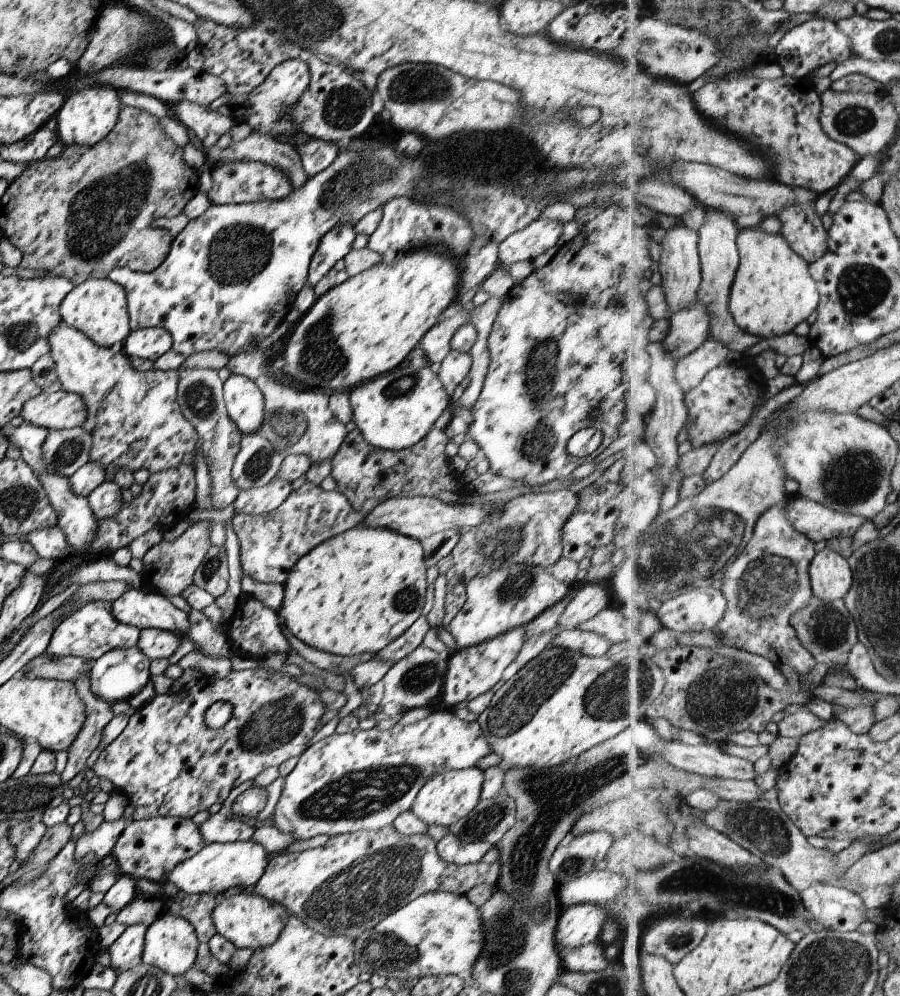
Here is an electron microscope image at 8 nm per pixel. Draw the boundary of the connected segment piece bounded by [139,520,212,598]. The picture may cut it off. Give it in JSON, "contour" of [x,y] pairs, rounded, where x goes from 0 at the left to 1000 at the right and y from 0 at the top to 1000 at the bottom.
{"contour":[[[219,523],[210,527],[192,544],[177,543],[170,547],[158,562],[158,571],[154,576],[157,589],[163,589],[182,599],[197,598],[213,585],[213,578],[218,570],[227,561],[228,555],[236,547],[232,542],[236,523]]]}

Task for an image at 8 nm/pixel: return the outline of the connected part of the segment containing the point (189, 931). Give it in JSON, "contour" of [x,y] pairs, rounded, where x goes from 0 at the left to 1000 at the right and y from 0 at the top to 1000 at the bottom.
{"contour":[[[181,917],[160,936],[156,964],[162,969],[171,970],[173,973],[197,982],[203,980],[204,977],[213,972],[214,966],[217,966],[219,948],[220,944],[218,943],[216,932],[210,928],[209,924],[197,919]]]}

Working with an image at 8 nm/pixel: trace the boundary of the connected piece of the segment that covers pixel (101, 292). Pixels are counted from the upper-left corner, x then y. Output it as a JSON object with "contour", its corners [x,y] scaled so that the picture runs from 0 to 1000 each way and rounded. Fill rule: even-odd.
{"contour":[[[97,280],[74,293],[67,303],[68,325],[91,333],[111,348],[131,348],[144,334],[140,310],[140,293],[121,280]]]}

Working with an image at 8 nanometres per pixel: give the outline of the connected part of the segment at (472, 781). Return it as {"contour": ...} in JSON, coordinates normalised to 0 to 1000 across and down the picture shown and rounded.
{"contour":[[[527,769],[483,778],[471,785],[463,794],[454,814],[473,828],[489,827],[499,830],[507,823],[523,815],[523,812],[533,803],[532,798],[537,782],[538,775]]]}

